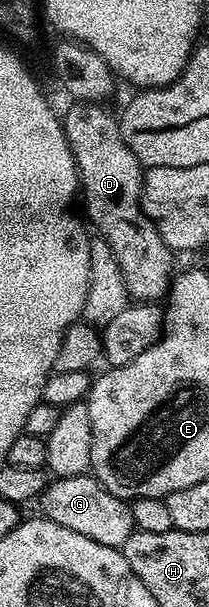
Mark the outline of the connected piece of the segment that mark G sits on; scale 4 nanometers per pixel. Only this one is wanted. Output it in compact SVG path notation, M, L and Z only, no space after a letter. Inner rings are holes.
M92 474L50 479L41 491L40 504L40 515L44 519L59 526L67 526L67 530L75 530L75 534L83 534L83 538L91 538L91 542L99 542L103 546L120 548L135 531L130 501L120 500L118 496L111 494L111 490L101 485Z

